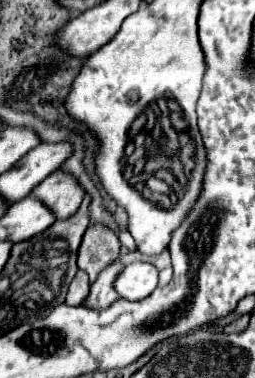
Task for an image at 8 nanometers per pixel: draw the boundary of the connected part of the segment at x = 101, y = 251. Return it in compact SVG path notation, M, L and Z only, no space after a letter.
M90 225L84 233L78 249L78 267L90 275L90 283L96 281L98 273L120 259L120 239L104 225Z

